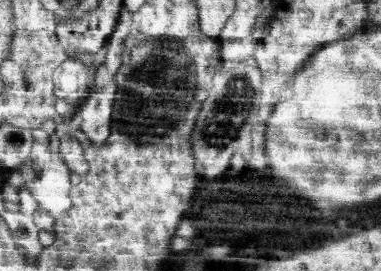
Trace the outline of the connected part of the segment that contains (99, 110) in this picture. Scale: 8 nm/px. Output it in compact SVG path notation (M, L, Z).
M111 88L93 90L88 98L80 104L80 112L78 112L80 120L78 122L80 122L81 136L85 139L84 142L100 145L106 142L114 96Z

